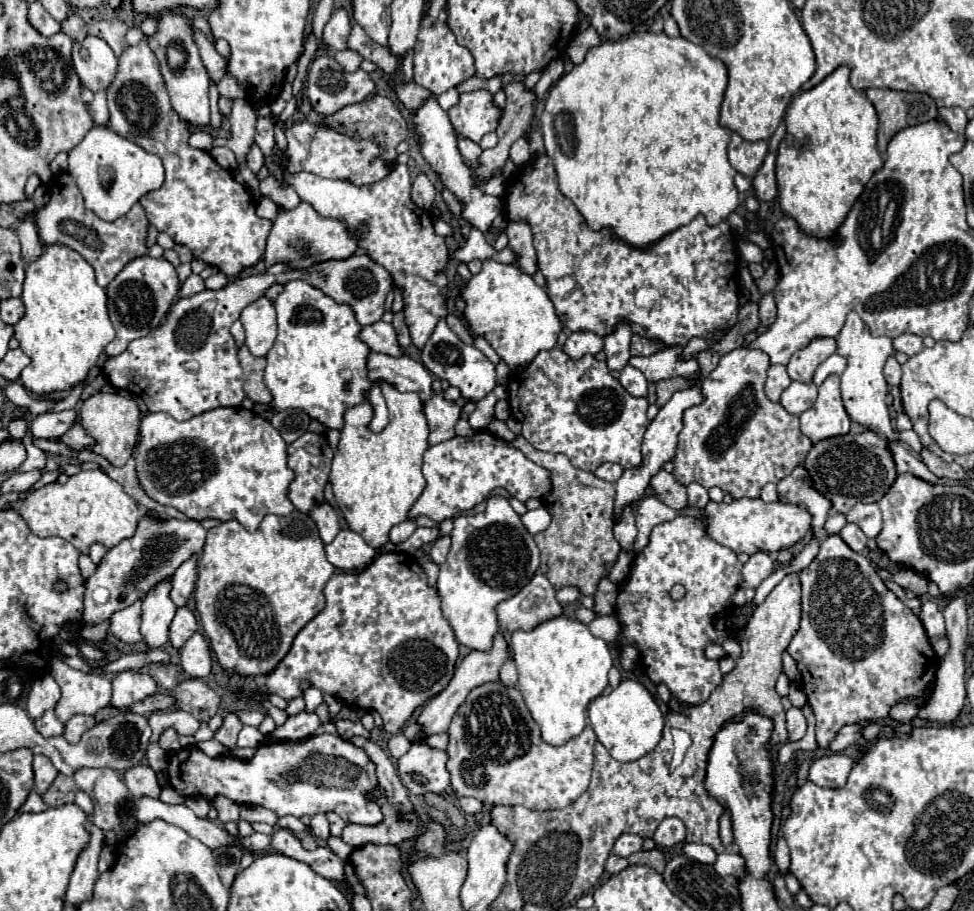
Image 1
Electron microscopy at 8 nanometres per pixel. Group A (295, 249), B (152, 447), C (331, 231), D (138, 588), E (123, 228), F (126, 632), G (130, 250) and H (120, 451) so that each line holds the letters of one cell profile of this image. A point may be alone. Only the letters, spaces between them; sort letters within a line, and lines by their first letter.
A C
B
D
E G
F
H

